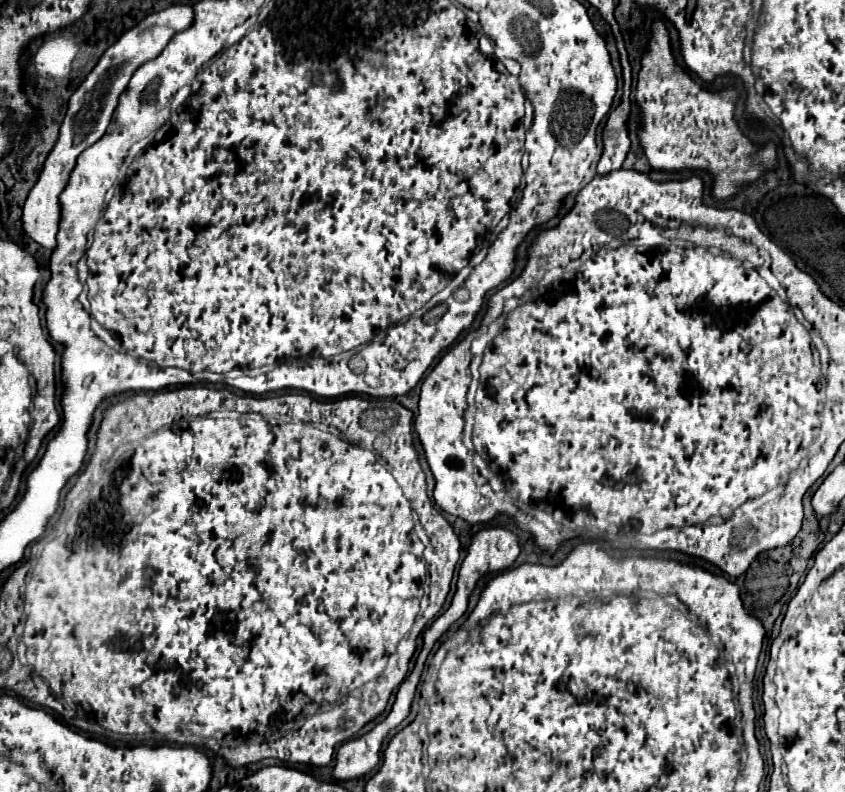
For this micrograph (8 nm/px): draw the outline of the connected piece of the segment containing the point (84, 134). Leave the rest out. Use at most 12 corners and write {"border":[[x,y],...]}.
{"border":[[192,6],[146,16],[68,102],[22,226],[54,250],[60,194],[132,74],[194,24]]}

